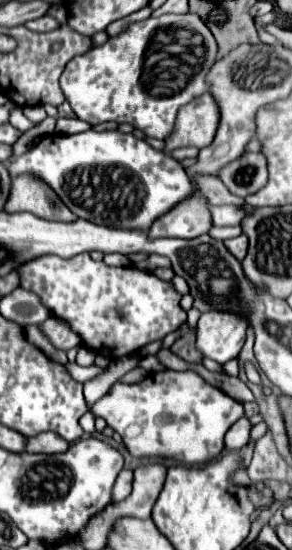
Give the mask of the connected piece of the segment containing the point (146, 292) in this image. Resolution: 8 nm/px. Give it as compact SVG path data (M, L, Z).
M80 253L70 259L60 259L54 255L42 255L18 267L20 287L38 293L42 305L56 319L68 323L68 327L80 335L82 345L104 355L108 359L120 359L136 353L144 345L164 339L168 333L176 331L186 323L186 311L180 307L180 293L174 291L172 283L158 279L156 275L136 269L136 267L110 267L104 261L94 261L90 253Z

